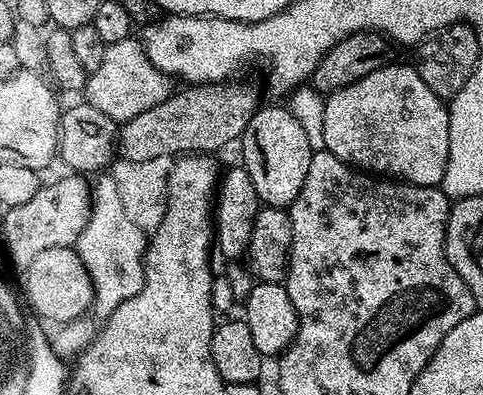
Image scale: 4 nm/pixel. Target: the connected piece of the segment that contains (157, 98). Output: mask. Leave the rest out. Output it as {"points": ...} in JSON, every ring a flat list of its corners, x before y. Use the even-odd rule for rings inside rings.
{"points":[[134,36,121,39,121,43,108,45,105,59,97,71,87,74,85,90,86,104,97,107,104,115,109,115,117,123,122,123,141,115,141,111,149,111,149,107,157,107,173,92,172,78,162,73,149,59,143,49,142,40]]}

